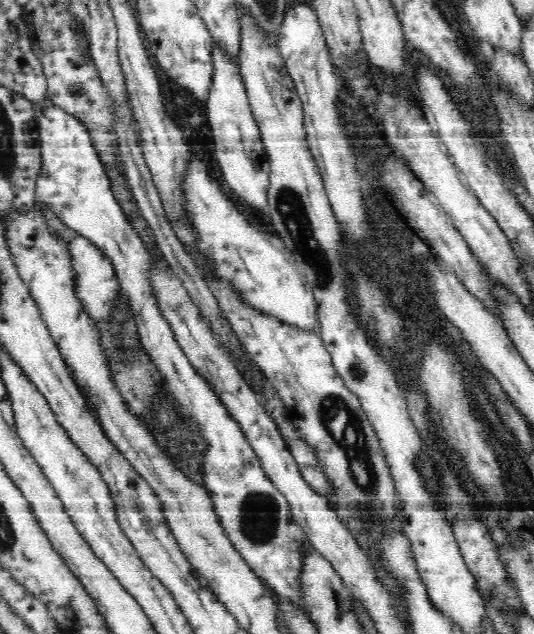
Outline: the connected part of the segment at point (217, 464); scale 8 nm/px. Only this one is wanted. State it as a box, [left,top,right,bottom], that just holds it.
[32,97,312,616]

